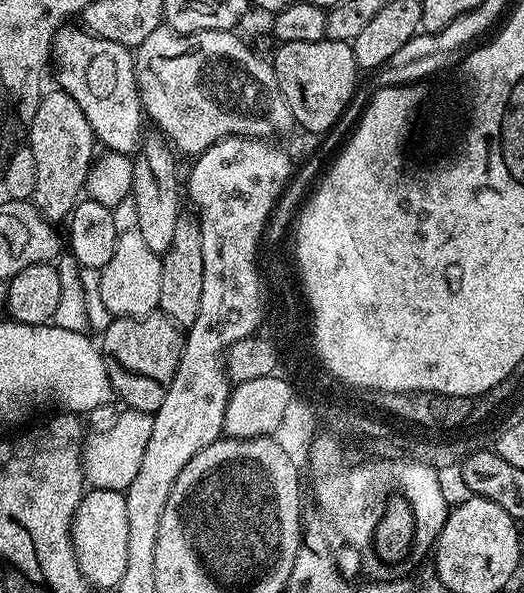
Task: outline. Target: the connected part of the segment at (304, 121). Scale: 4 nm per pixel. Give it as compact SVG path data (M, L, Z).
M324 38L318 42L282 42L276 47L277 55L271 58L271 65L279 92L283 92L283 100L287 100L287 108L291 108L291 116L298 127L302 126L309 134L324 136L339 121L341 114L348 108L349 102L359 89L357 74L359 67L353 47L348 42L336 42L330 38Z

